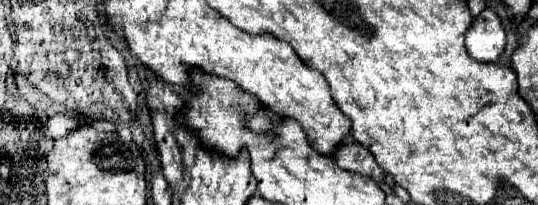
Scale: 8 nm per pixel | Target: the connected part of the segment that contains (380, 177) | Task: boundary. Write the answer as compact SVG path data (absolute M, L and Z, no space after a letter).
M349 142L337 148L337 154L333 156L333 160L337 162L339 168L349 170L349 172L359 172L369 176L371 180L375 180L377 184L381 184L385 180L383 170L377 166L373 154L369 154L369 150L365 150L361 144L357 142Z

